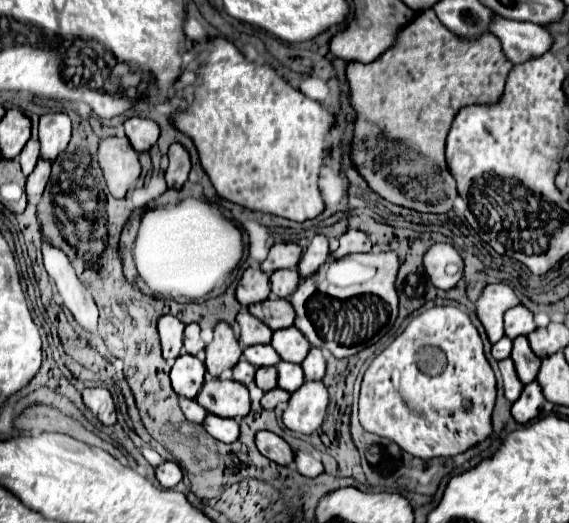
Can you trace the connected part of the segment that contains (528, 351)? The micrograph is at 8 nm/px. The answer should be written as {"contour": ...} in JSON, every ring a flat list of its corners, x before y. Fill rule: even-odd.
{"contour":[[520,336,514,340,514,350,512,350,512,360,516,364,516,372,518,378,528,384,536,380,536,374,540,370,540,358,536,358,536,354,532,354,532,348,528,346,528,338]]}

